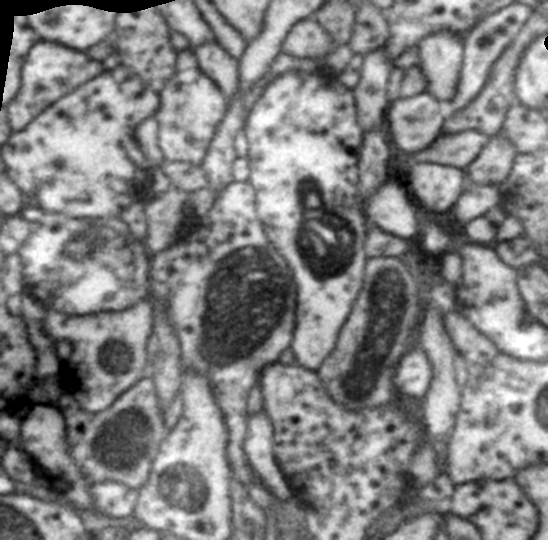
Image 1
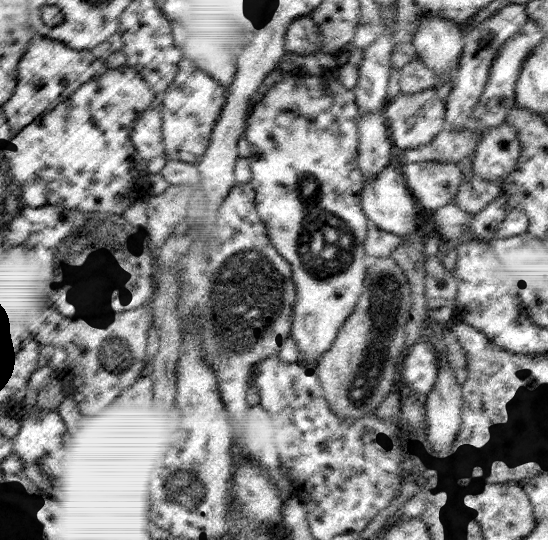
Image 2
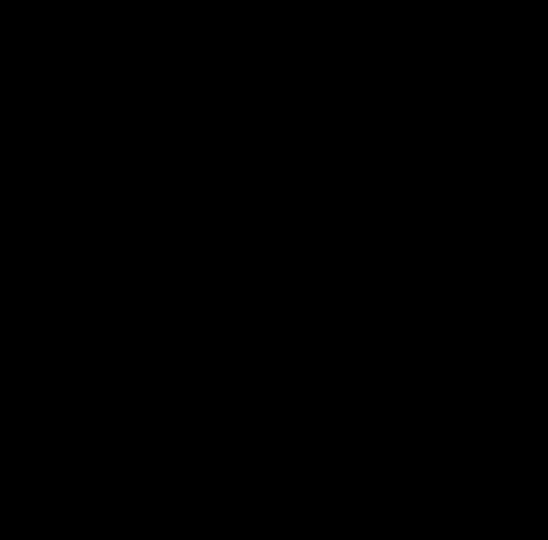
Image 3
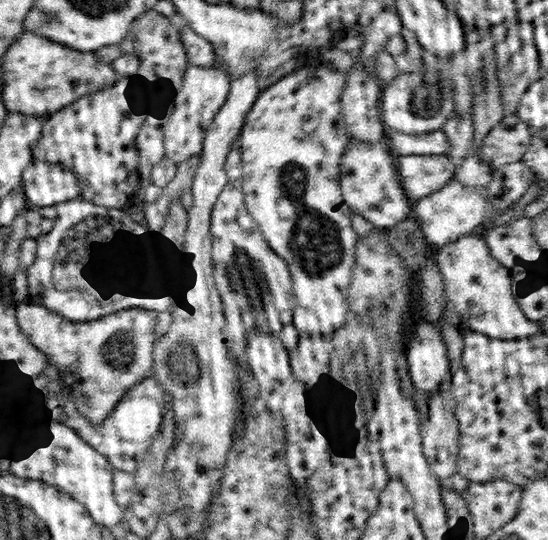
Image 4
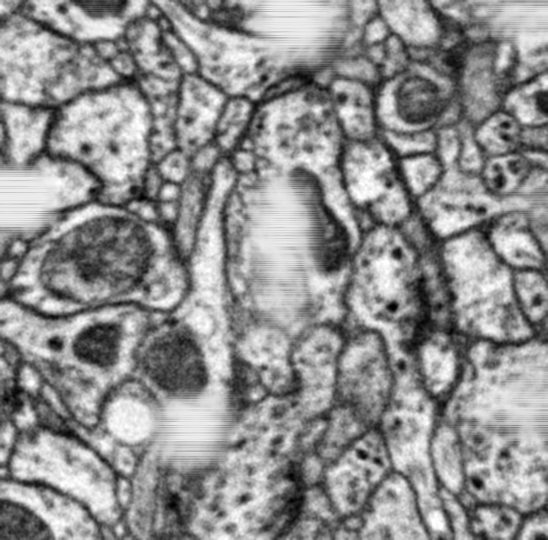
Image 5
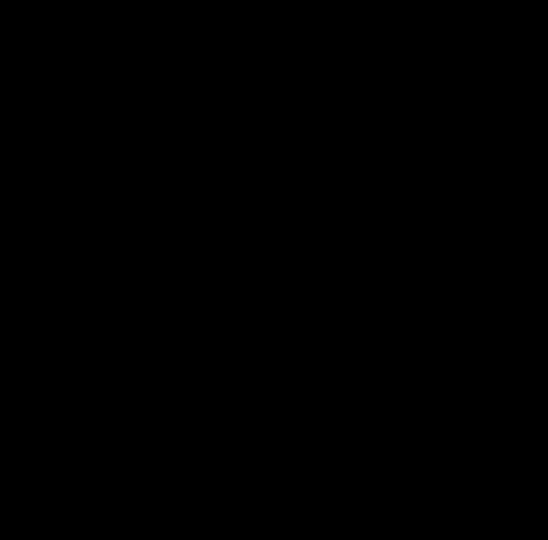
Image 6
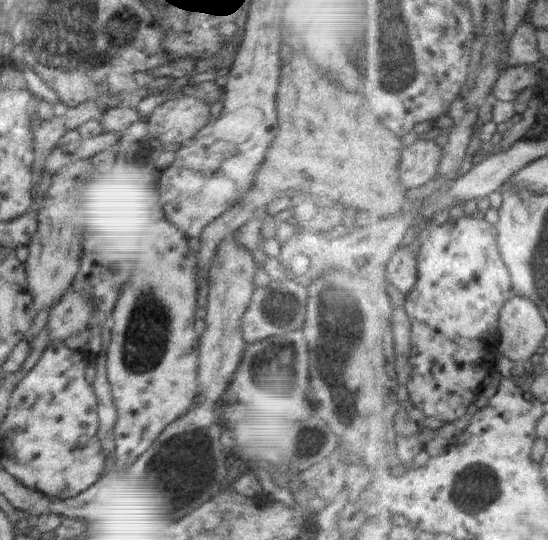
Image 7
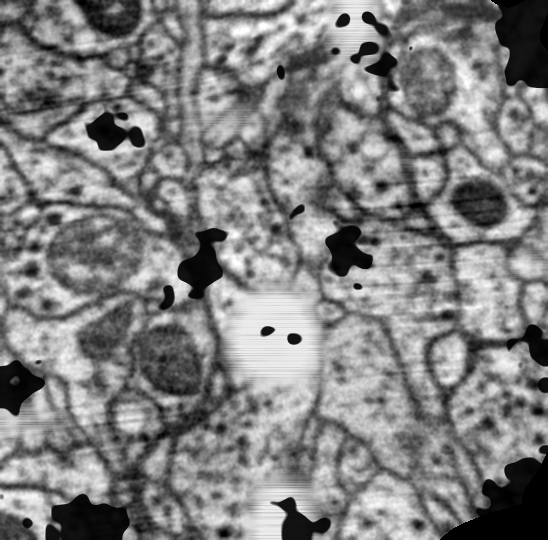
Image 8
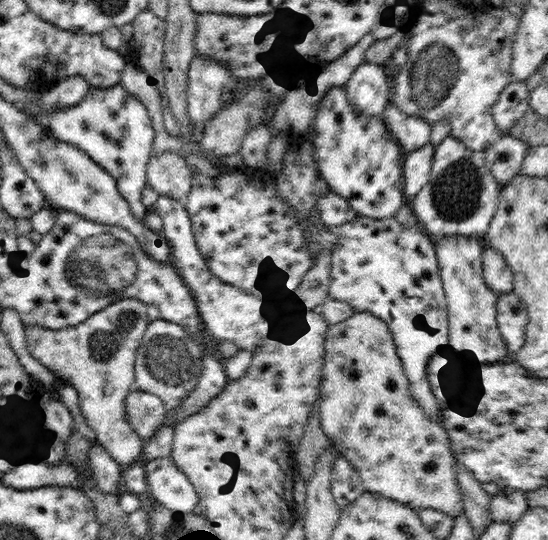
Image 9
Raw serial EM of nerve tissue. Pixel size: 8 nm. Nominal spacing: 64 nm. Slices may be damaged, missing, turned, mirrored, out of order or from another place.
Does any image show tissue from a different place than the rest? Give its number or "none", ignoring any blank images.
7

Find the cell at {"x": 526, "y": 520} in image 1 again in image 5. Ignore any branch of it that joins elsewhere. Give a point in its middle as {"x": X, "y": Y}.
{"x": 493, "y": 527}

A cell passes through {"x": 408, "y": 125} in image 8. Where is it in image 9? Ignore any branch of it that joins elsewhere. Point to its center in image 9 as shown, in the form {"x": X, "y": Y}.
{"x": 411, "y": 134}

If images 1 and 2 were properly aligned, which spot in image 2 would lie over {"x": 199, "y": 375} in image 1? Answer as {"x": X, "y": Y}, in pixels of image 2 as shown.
{"x": 199, "y": 375}

